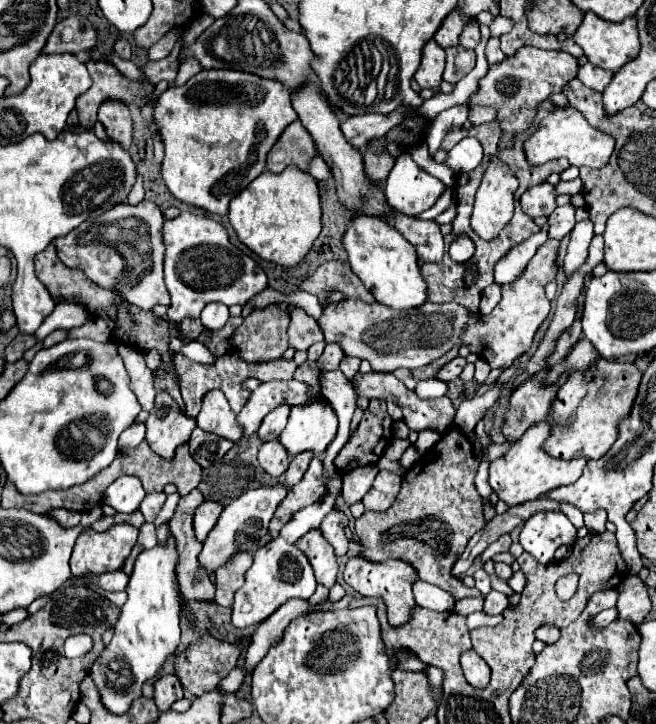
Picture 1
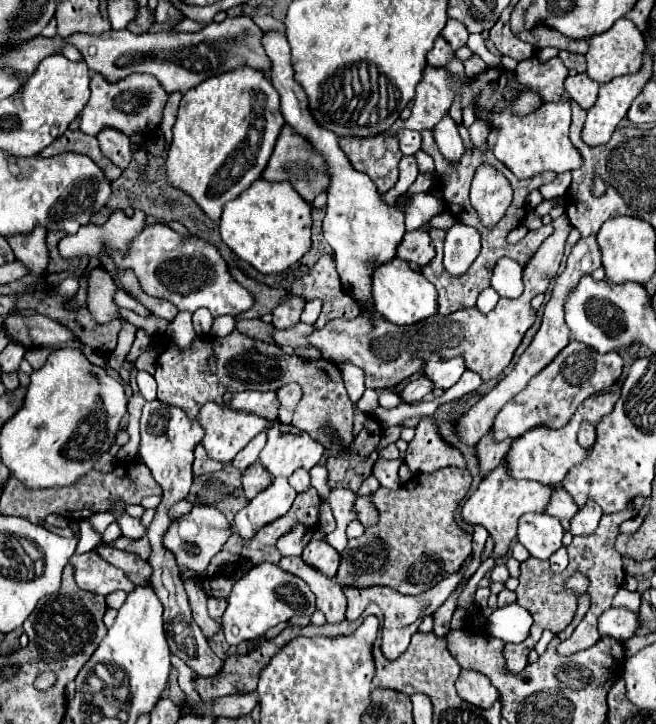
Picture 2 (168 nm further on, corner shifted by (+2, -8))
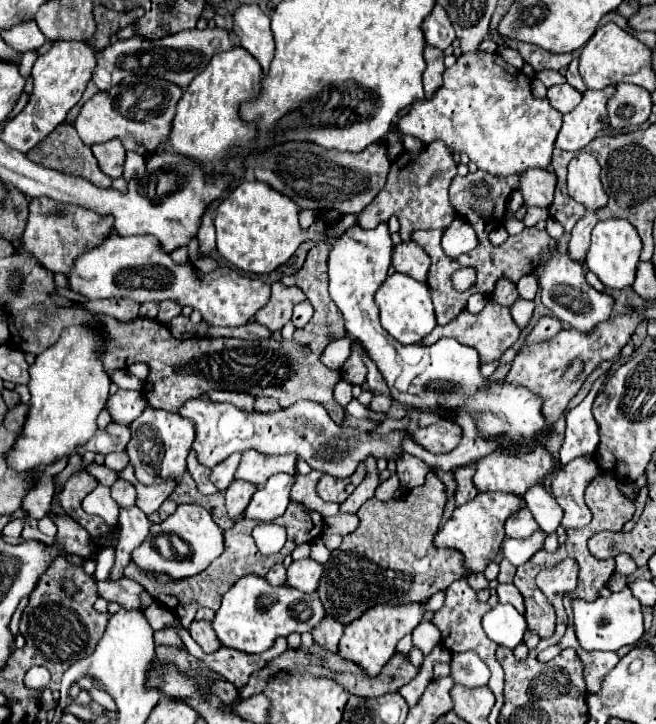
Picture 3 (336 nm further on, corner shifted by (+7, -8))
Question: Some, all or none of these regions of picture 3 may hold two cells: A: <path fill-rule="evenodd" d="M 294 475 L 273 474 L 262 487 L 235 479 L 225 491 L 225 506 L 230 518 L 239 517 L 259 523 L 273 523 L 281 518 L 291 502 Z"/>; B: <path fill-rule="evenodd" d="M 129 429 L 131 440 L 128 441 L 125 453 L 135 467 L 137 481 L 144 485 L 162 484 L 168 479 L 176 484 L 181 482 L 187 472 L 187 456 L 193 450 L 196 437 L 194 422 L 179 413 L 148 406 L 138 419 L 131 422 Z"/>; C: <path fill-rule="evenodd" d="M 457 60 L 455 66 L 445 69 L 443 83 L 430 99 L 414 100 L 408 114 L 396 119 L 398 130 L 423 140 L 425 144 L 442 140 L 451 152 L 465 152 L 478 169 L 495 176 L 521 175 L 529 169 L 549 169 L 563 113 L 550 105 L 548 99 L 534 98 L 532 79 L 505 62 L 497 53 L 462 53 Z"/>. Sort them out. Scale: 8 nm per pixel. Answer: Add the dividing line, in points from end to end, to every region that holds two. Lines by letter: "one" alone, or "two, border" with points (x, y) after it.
A: two, border (258, 486), (243, 510), (243, 516)
B: one
C: one

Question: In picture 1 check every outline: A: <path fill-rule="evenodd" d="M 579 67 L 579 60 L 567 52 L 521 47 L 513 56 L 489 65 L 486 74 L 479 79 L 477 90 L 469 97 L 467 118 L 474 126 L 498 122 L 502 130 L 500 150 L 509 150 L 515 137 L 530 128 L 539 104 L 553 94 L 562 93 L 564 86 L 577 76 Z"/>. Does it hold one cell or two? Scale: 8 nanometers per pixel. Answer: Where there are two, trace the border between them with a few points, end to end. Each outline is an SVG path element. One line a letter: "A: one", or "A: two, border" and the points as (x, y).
A: two, border (468, 106), (486, 105), (490, 107), (496, 113), (494, 116), (495, 120)

